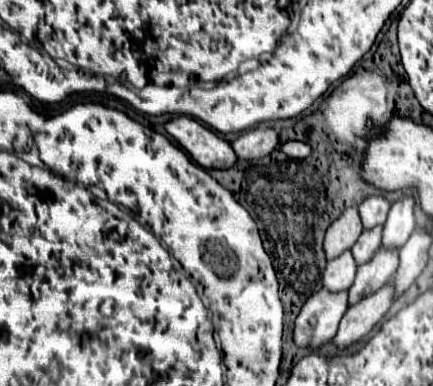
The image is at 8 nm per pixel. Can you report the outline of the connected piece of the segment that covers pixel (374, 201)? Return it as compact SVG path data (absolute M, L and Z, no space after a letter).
M375 194L375 196L365 198L359 204L359 214L363 218L363 226L365 228L373 228L377 224L385 224L389 206L391 206L391 202L385 196L381 196L381 194Z

